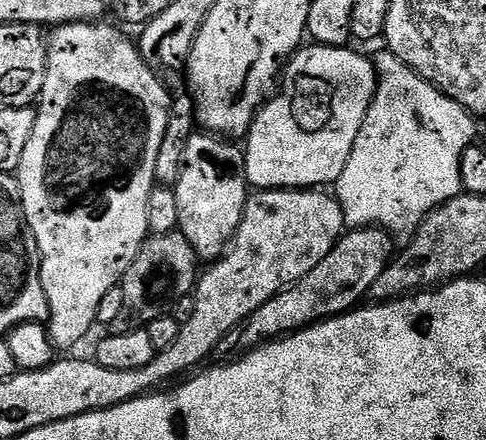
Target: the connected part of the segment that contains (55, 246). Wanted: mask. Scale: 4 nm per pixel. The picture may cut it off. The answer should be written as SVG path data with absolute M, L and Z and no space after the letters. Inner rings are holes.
M103 21L94 22L70 22L65 26L55 27L47 35L48 67L46 68L46 80L42 84L42 92L34 109L34 132L30 132L30 140L26 143L26 152L22 152L18 181L20 195L24 205L24 218L28 222L31 241L40 251L40 279L42 288L46 292L48 301L48 321L46 329L52 337L53 346L61 351L68 352L71 346L76 346L88 333L92 326L97 325L98 304L102 304L102 296L106 292L117 289L124 278L125 272L130 268L134 256L142 248L144 239L149 237L148 221L146 220L146 204L150 200L152 187L157 185L154 164L158 161L158 148L162 148L162 136L166 136L168 127L168 115L174 101L173 95L168 95L166 87L160 83L161 75L146 64L146 60L140 54L140 47L132 42L120 30L112 26L103 26Z

